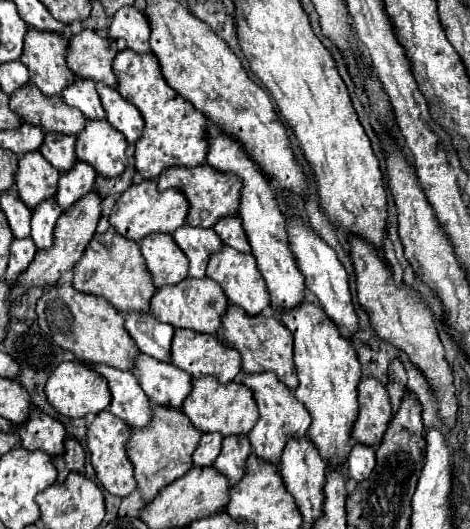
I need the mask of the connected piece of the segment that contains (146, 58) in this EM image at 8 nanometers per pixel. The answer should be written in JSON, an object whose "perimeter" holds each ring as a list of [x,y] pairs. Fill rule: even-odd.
{"perimeter":[[[126,48],[114,58],[114,74],[118,78],[118,92],[122,98],[134,104],[146,122],[144,134],[136,142],[136,170],[142,174],[142,178],[158,178],[160,172],[170,166],[190,168],[206,162],[206,118],[186,98],[168,86],[154,54],[140,56],[134,50]]]}

